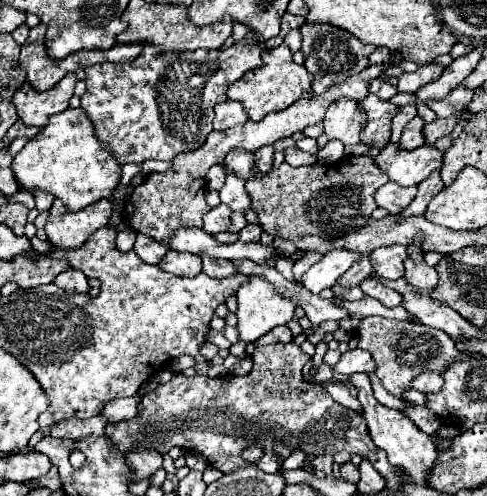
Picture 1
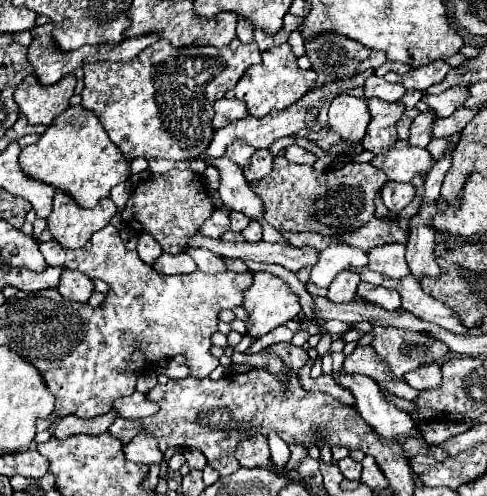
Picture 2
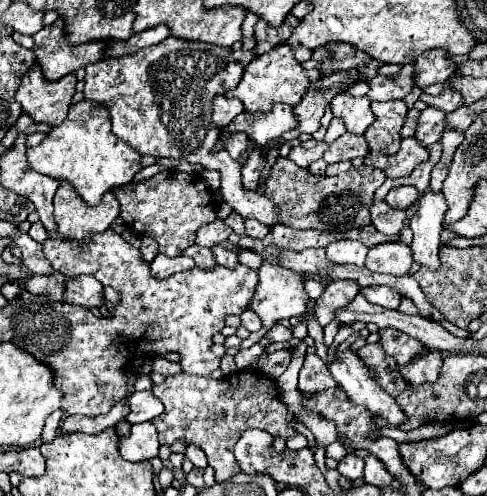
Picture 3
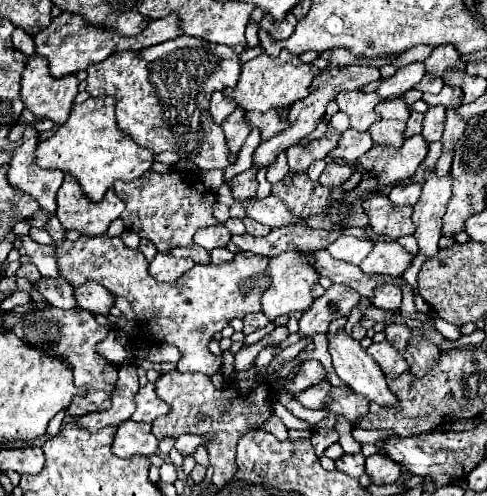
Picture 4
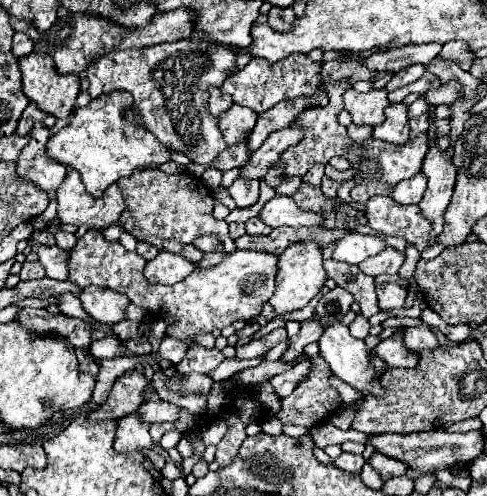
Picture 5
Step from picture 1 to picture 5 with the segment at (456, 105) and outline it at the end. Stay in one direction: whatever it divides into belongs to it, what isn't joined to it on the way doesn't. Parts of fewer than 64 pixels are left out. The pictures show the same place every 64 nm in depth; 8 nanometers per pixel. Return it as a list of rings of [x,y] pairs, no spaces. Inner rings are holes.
[[[448,82],[448,84],[442,84],[438,90],[430,90],[424,94],[426,102],[430,106],[438,106],[438,104],[446,104],[450,106],[454,100],[458,100],[462,96],[462,86],[458,82]]]

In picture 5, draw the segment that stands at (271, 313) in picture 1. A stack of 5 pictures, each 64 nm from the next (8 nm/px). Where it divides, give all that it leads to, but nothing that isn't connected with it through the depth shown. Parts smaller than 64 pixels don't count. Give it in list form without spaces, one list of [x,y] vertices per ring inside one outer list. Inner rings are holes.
[[[314,242],[292,244],[280,254],[278,274],[276,274],[276,290],[268,304],[274,308],[274,314],[286,314],[296,308],[304,308],[324,286],[326,272],[322,268],[322,250]]]

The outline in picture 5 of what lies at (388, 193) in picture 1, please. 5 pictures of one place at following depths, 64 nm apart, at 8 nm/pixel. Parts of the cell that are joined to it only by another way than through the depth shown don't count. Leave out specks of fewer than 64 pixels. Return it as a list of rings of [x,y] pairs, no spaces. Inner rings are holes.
[[[418,172],[414,178],[396,184],[396,188],[392,190],[392,198],[398,204],[418,204],[422,200],[424,188],[426,188],[426,176]]]

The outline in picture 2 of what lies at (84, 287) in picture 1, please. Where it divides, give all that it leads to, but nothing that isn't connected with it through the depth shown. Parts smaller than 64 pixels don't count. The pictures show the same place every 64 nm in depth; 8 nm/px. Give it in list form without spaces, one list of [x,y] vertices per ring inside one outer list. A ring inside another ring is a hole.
[[[64,270],[64,272],[62,272],[60,282],[58,282],[58,292],[60,292],[64,298],[88,302],[92,290],[94,290],[92,280],[90,280],[86,274],[82,274],[82,272],[78,272],[78,270]]]

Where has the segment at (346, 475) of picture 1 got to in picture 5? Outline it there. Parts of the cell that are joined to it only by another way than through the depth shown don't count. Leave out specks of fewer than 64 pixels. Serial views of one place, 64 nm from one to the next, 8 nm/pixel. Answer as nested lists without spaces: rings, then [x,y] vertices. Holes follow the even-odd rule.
[[[342,452],[336,460],[334,460],[334,466],[338,466],[340,470],[344,472],[350,472],[350,474],[360,474],[362,466],[366,464],[366,460],[358,454],[348,454],[348,452]]]

